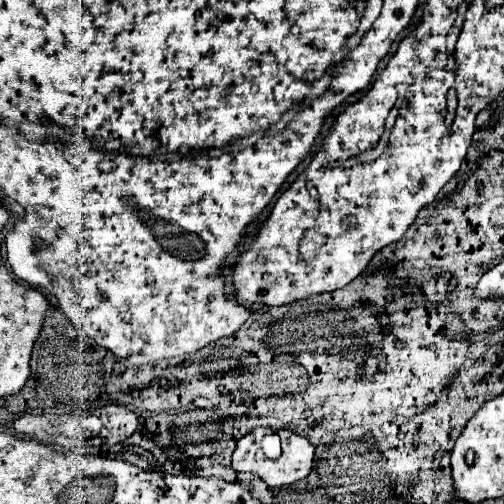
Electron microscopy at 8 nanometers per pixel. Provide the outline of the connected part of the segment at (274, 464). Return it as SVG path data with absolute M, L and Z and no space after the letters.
M254 429L252 433L244 435L236 443L236 451L232 455L232 469L238 471L238 473L254 473L254 475L258 475L270 487L292 485L292 483L308 477L310 471L312 471L312 465L314 465L314 445L306 437L300 437L300 435L296 435L292 431L286 431L286 429L280 429L276 433L280 435L280 441L282 441L282 455L276 461L268 459L264 455L262 447L260 447L262 437L268 435L268 429Z

